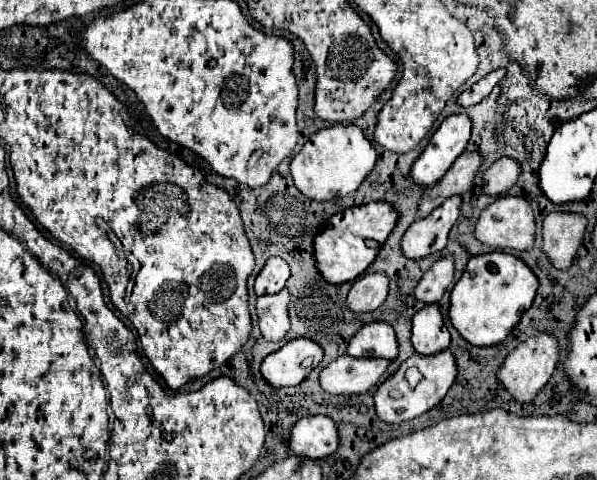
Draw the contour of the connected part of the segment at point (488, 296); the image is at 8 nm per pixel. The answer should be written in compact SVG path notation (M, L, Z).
M489 252L473 256L449 296L449 320L473 346L493 346L505 340L521 314L531 306L539 282L535 274L513 254Z

